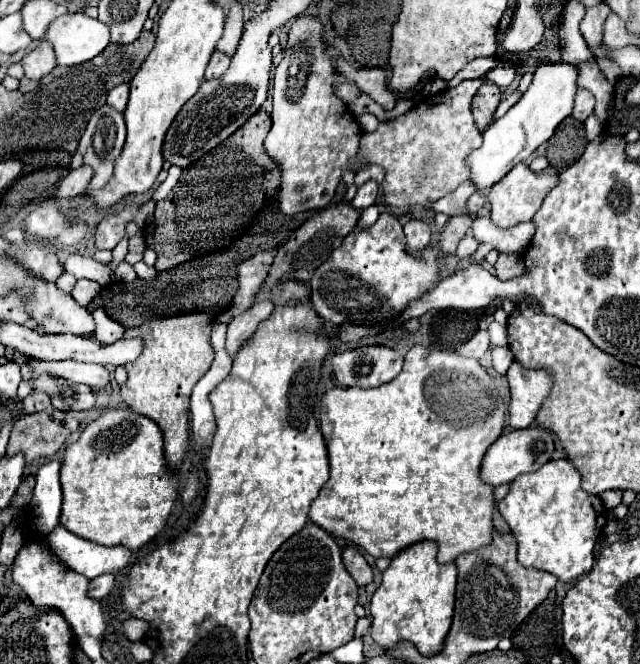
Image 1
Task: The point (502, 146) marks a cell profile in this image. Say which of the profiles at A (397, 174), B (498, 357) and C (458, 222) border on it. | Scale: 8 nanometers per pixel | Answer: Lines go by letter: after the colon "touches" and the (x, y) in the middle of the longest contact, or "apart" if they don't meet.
A: touches (472, 153)
B: apart
C: apart

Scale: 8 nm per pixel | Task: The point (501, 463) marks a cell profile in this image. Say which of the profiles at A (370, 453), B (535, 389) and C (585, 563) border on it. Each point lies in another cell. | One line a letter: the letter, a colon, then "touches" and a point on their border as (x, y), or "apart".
A: touches (481, 464)
B: touches (523, 428)
C: touches (531, 471)

